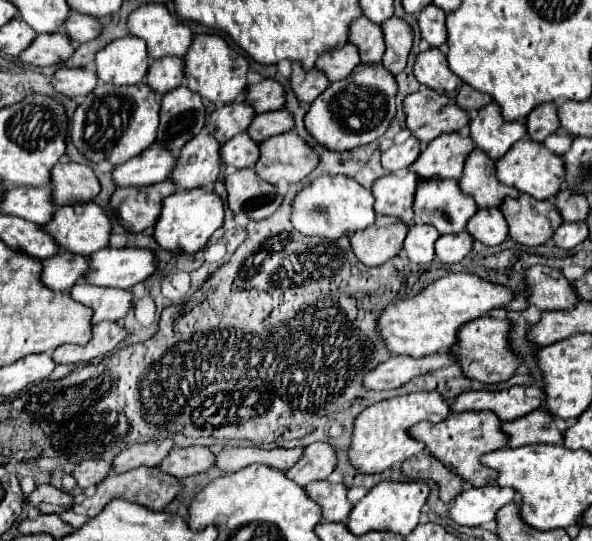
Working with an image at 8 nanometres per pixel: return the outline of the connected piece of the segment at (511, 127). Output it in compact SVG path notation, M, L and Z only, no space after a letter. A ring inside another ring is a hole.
M490 102L488 106L480 108L478 116L470 120L470 136L474 144L494 160L502 158L512 148L512 144L526 134L526 124L506 122L496 102Z

